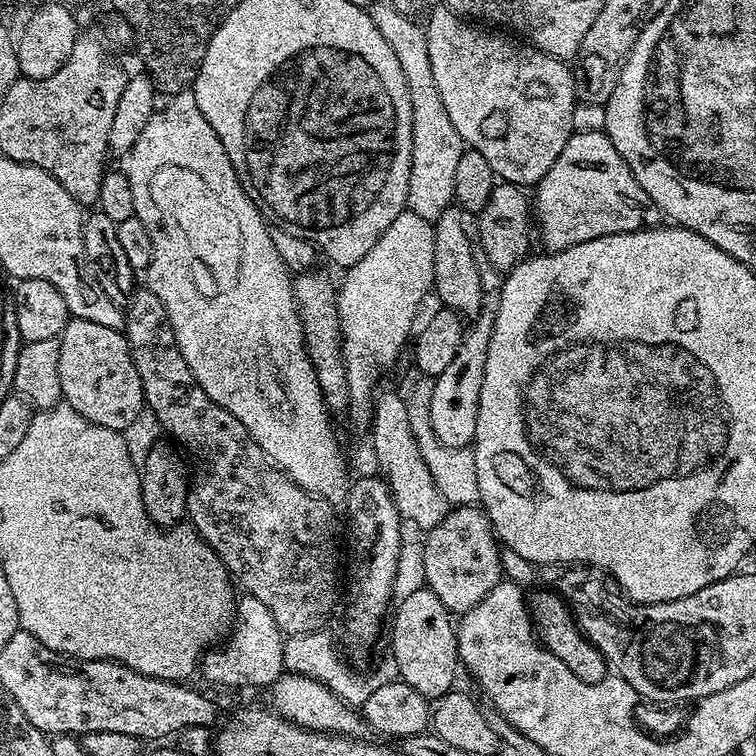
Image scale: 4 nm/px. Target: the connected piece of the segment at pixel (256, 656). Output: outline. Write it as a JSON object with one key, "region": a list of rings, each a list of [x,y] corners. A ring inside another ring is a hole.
{"region":[[[247,594],[241,595],[241,597],[241,600],[239,597],[236,604],[232,631],[221,646],[209,649],[201,657],[200,674],[203,674],[208,681],[214,684],[222,684],[224,686],[262,686],[262,688],[266,688],[276,681],[280,675],[283,675],[284,663],[282,662],[282,654],[284,653],[286,638],[274,618],[271,617],[270,610],[267,610],[262,602]]]}

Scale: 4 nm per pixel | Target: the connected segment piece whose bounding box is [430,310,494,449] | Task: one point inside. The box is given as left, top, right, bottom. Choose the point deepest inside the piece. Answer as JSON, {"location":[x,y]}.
{"location":[456,393]}

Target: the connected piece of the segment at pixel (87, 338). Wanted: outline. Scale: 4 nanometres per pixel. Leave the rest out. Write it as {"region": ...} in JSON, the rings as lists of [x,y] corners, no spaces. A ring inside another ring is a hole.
{"region":[[[72,318],[58,339],[58,378],[63,403],[78,410],[90,422],[123,433],[146,406],[142,378],[134,370],[134,358],[130,358],[130,346],[123,331]]]}

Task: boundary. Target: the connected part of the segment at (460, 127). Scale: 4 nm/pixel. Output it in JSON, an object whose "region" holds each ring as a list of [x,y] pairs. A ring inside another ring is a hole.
{"region":[[[437,6],[429,14],[424,33],[426,50],[430,54],[430,70],[434,70],[434,86],[438,86],[442,106],[446,106],[446,114],[450,114],[450,122],[454,122],[454,130],[458,130],[465,145],[478,150],[478,154],[490,162],[493,174],[503,183],[539,184],[573,134],[571,116],[578,103],[573,69],[569,65],[567,68],[561,57],[546,54],[503,31],[489,30],[443,6]]]}

